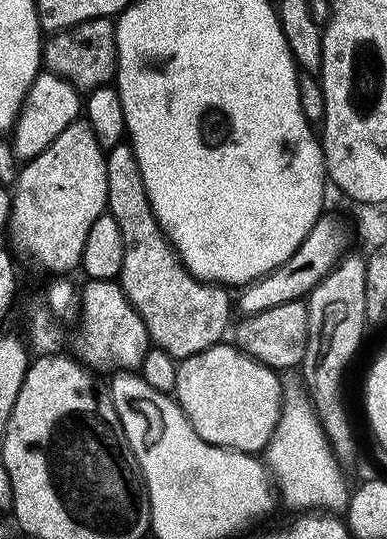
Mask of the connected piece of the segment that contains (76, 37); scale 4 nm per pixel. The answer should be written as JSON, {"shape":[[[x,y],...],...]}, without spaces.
{"shape":[[[98,17],[83,21],[71,29],[50,34],[43,42],[43,60],[46,72],[56,73],[74,89],[90,91],[111,85],[117,68],[117,43],[115,42],[115,21],[109,17]]]}

